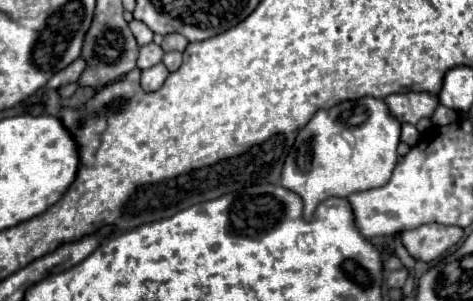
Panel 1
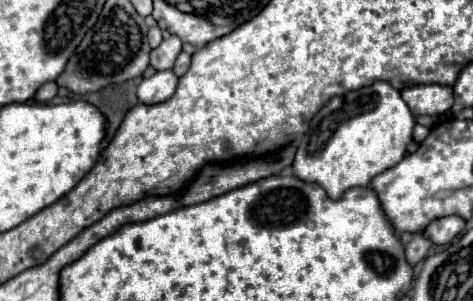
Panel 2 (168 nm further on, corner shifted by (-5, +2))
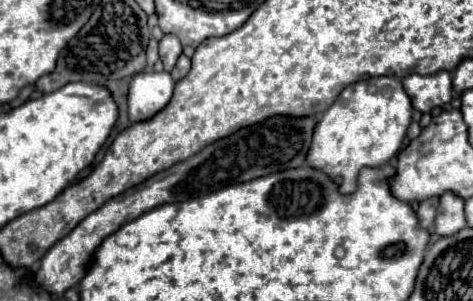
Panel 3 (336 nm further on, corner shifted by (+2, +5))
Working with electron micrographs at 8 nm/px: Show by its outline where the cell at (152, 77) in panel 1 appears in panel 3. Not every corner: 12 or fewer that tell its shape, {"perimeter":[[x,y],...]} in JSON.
{"perimeter":[[167,71],[137,73],[129,87],[131,123],[157,115],[173,97]]}

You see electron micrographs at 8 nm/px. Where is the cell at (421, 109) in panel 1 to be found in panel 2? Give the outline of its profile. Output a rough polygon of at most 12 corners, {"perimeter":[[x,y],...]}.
{"perimeter":[[408,86],[404,102],[414,116],[452,108],[450,86]]}

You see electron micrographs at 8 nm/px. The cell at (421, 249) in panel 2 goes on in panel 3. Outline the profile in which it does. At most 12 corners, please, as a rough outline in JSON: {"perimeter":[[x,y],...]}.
{"perimeter":[[439,197],[419,203],[419,215],[423,227],[431,227]]}

